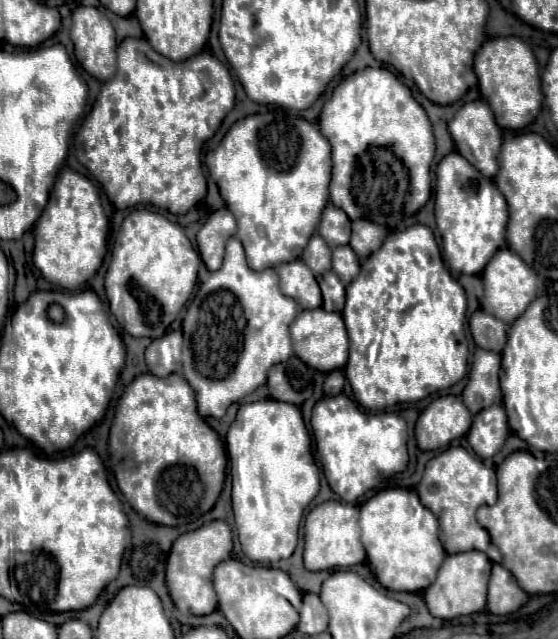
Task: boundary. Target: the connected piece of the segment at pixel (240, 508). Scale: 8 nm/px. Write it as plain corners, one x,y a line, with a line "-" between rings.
264,399
240,405
226,433
232,473
232,507
242,553
260,565
288,559
298,541
304,509
318,495
320,473
310,453
310,435
296,405

